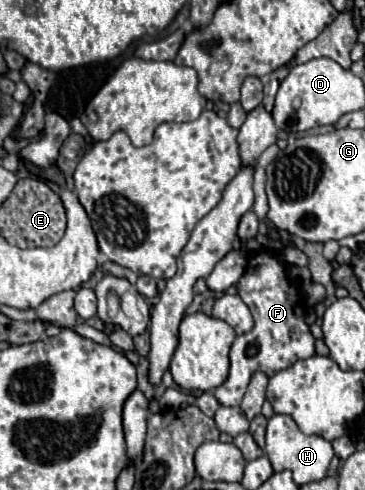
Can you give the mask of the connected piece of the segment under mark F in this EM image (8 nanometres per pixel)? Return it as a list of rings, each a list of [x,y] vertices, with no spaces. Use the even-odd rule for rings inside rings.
[[[263,250],[263,252],[257,252],[255,256],[251,256],[247,268],[245,268],[245,274],[241,276],[241,280],[237,282],[237,290],[239,290],[239,296],[241,300],[249,306],[253,318],[255,318],[255,326],[243,334],[241,338],[235,338],[233,346],[231,346],[231,370],[229,370],[229,378],[225,380],[223,386],[219,386],[213,394],[215,398],[223,404],[223,406],[239,406],[241,400],[243,400],[243,394],[247,390],[247,384],[251,380],[251,376],[255,372],[263,372],[267,374],[269,378],[289,366],[293,366],[297,360],[301,358],[311,358],[315,356],[315,338],[305,322],[305,304],[303,304],[303,298],[301,298],[301,290],[299,286],[289,278],[289,270],[293,266],[287,264],[279,254],[271,252],[271,250]]]

